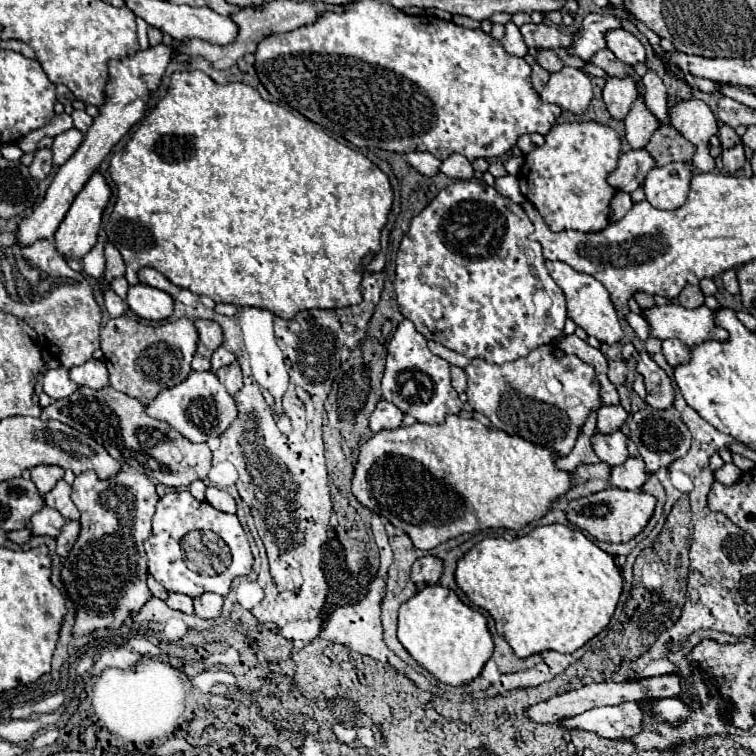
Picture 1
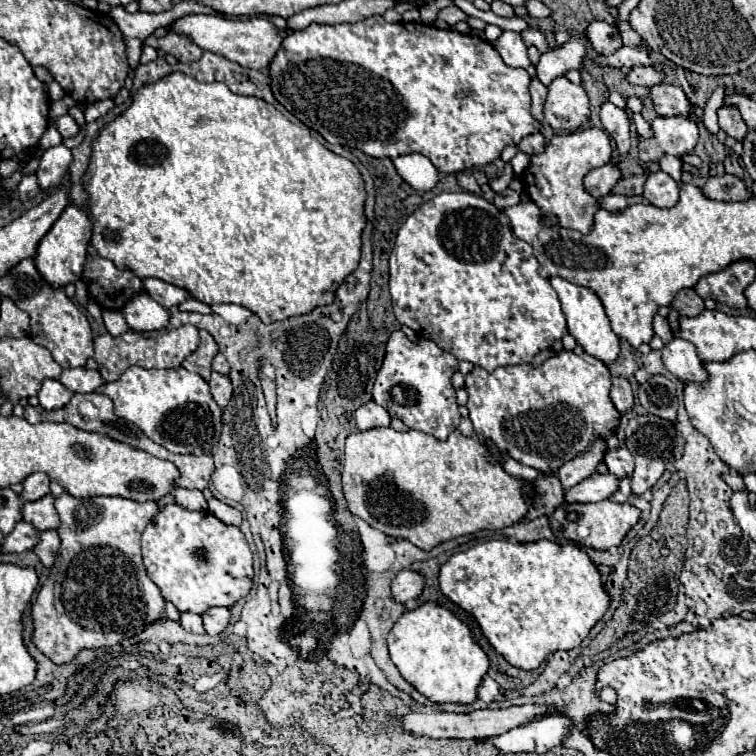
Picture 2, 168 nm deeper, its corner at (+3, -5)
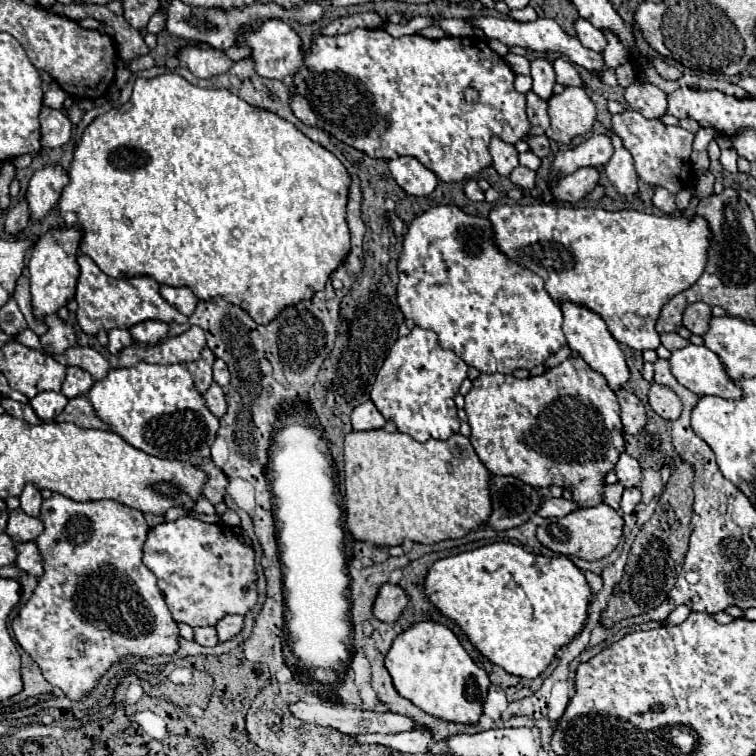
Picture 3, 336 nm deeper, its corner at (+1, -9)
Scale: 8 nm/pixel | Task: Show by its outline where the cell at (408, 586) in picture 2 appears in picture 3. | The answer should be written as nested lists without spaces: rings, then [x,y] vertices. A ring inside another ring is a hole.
[[[383,584],[373,602],[373,616],[381,622],[395,622],[407,604],[407,594],[397,584]]]

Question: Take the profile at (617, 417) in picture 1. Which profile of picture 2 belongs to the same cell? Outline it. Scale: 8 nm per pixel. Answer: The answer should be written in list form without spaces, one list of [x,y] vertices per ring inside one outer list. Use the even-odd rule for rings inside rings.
[[[599,436],[587,448],[587,452],[581,452],[579,456],[575,456],[575,460],[569,460],[567,464],[563,464],[557,472],[563,488],[573,488],[575,484],[579,484],[587,476],[591,476],[595,472],[595,466],[603,460],[605,450],[607,450],[607,440]]]

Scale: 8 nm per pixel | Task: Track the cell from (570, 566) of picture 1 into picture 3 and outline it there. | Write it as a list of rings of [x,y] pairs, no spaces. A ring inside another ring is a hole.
[[[497,542],[437,560],[425,576],[425,594],[429,602],[447,618],[457,622],[475,650],[489,662],[519,678],[537,678],[555,658],[557,650],[569,644],[587,620],[591,588],[583,572],[565,556],[545,558],[527,552],[511,542]]]

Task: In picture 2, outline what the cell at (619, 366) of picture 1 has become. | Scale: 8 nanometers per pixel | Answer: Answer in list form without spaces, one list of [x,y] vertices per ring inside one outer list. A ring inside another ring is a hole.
[[[613,376],[611,378],[611,400],[615,404],[615,408],[625,414],[631,406],[633,406],[633,392],[631,392],[631,384],[621,378],[621,376]]]

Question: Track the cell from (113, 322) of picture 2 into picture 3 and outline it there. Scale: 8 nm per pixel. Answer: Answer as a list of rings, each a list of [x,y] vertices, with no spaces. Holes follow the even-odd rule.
[[[111,330],[109,332],[109,354],[111,356],[117,356],[117,352],[121,352],[121,348],[127,348],[129,344],[133,344],[129,330]]]

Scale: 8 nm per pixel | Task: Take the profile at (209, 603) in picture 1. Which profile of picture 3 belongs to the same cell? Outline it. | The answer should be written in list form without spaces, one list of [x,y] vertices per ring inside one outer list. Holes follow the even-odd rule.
[[[225,616],[217,622],[215,630],[219,634],[219,642],[227,642],[243,630],[243,616]]]

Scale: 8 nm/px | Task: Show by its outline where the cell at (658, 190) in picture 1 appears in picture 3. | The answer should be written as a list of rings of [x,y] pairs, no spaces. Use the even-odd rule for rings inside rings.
[[[655,188],[655,194],[653,194],[653,204],[661,210],[661,212],[665,212],[665,214],[673,214],[675,212],[675,198],[673,198],[673,194],[669,192],[669,190],[665,190],[665,188]]]

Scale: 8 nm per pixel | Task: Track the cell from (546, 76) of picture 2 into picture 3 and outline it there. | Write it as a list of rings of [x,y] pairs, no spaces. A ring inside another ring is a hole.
[[[537,58],[531,62],[531,78],[533,78],[533,92],[541,100],[549,100],[555,86],[555,74],[545,58]]]

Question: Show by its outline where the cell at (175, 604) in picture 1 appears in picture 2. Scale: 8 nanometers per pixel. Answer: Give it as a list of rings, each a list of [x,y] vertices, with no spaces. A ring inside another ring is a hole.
[[[181,612],[181,626],[189,632],[195,632],[195,634],[205,634],[203,630],[203,622],[201,622],[201,616],[199,614],[193,614],[193,612]]]

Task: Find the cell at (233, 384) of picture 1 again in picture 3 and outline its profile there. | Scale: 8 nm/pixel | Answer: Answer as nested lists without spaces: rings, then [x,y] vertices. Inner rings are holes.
[[[213,382],[211,388],[203,394],[203,398],[205,398],[205,404],[207,404],[207,408],[211,410],[213,416],[221,418],[221,416],[225,414],[225,410],[227,410],[227,402],[225,402],[225,394],[223,394],[223,390],[221,390],[219,384]]]

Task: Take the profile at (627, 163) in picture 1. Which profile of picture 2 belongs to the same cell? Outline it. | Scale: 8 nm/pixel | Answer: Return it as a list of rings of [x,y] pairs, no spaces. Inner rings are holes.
[[[605,164],[605,166],[601,166],[601,168],[595,168],[595,170],[591,170],[587,176],[585,176],[585,190],[591,194],[591,196],[595,196],[595,198],[603,198],[603,196],[607,196],[613,188],[615,188],[615,184],[619,182],[623,178],[623,174],[621,174],[621,168],[619,166],[615,166],[615,164]]]

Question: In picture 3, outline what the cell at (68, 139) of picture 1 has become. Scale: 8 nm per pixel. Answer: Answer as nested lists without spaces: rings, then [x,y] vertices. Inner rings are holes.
[[[59,164],[47,166],[33,174],[25,192],[25,202],[33,220],[39,222],[49,214],[49,210],[59,202],[61,190],[67,186],[67,182],[67,172]]]

